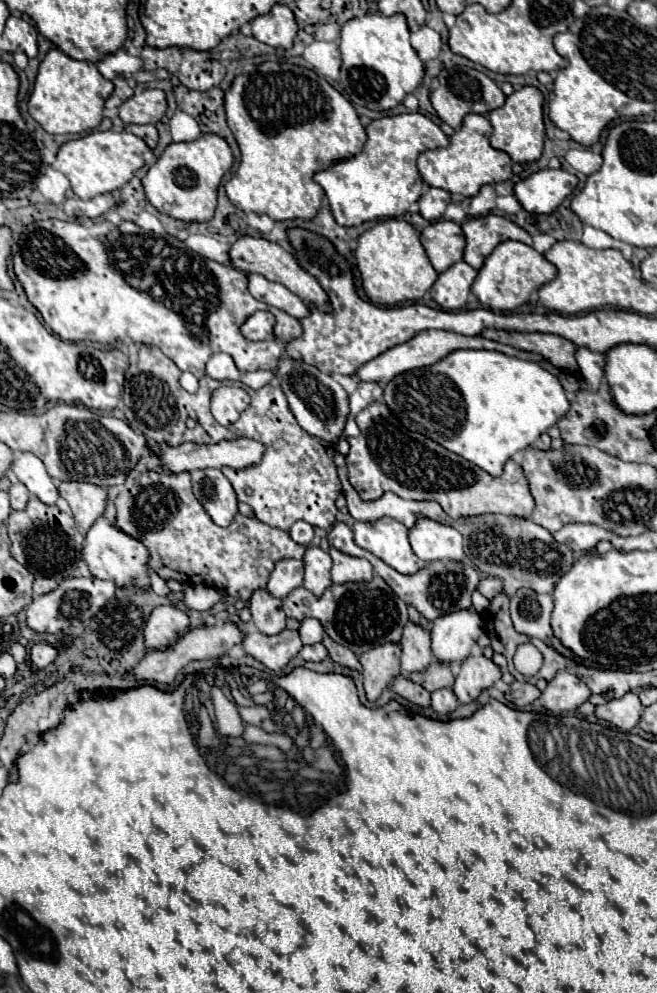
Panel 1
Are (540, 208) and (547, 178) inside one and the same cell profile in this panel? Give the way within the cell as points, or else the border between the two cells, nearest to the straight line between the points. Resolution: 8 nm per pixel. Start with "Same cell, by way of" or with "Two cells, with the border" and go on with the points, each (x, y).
Same cell, by way of (544, 193)

